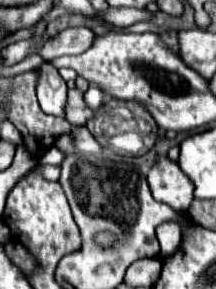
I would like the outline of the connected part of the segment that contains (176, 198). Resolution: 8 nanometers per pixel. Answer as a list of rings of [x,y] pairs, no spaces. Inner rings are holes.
[[[160,158],[152,166],[148,184],[158,202],[164,202],[176,210],[188,210],[194,200],[192,182],[184,176],[184,172],[180,172],[180,166],[168,158]]]

